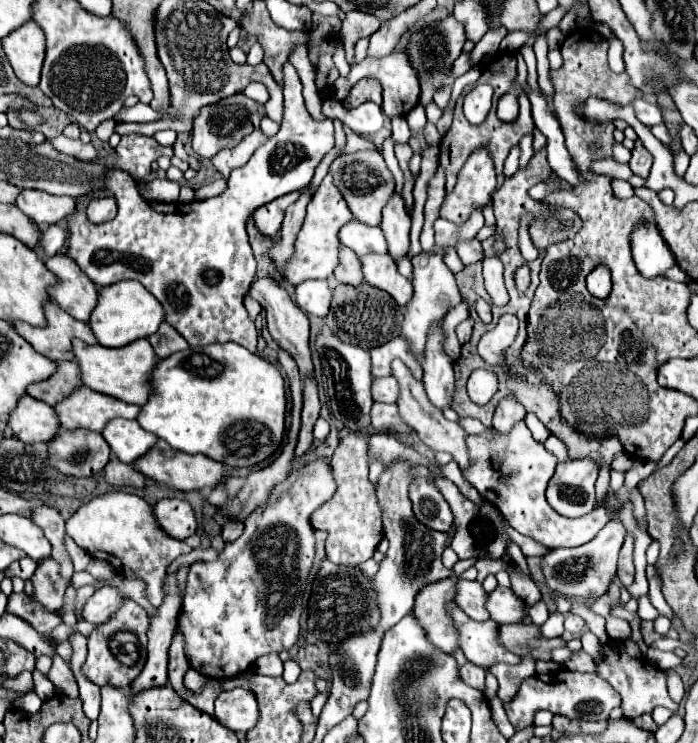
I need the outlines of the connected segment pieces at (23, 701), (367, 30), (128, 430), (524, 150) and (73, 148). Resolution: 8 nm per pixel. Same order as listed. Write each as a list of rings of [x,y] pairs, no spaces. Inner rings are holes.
[[[27,692],[25,696],[21,696],[21,698],[15,700],[15,706],[21,708],[21,710],[27,710],[27,712],[39,712],[41,704],[43,702],[41,702],[41,698],[35,692]]]
[[[349,12],[343,20],[343,36],[345,36],[345,50],[347,50],[347,60],[353,60],[355,54],[355,44],[361,38],[369,38],[375,30],[379,30],[381,22],[371,16],[371,14],[363,14],[363,12]]]
[[[113,418],[111,422],[107,422],[101,434],[105,442],[111,446],[113,454],[125,464],[131,464],[135,458],[143,456],[157,440],[151,432],[143,430],[135,420],[123,418]]]
[[[525,136],[525,138],[519,142],[519,148],[521,150],[521,155],[519,158],[519,169],[525,168],[533,156],[533,148],[531,148],[531,142],[533,142],[533,138],[531,138],[531,136]]]
[[[63,134],[51,138],[49,142],[55,146],[55,150],[59,150],[63,154],[69,154],[77,160],[95,160],[97,158],[97,150],[93,148],[93,144],[83,144],[81,140],[71,140]]]

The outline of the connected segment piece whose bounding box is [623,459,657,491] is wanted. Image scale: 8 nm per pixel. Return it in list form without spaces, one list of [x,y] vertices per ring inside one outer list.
[[[635,459],[633,467],[626,472],[624,489],[630,491],[631,489],[637,487],[638,483],[651,475],[657,468],[657,461],[647,461],[643,462],[640,459]]]

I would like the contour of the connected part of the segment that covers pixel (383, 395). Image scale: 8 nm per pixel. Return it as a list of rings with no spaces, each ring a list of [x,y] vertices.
[[[393,376],[373,378],[371,392],[373,392],[375,402],[395,402],[397,394],[399,394],[399,386],[397,386],[397,380]]]

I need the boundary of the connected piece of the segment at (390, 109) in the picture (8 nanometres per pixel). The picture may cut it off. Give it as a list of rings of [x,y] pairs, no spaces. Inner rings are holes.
[[[393,52],[393,54],[389,54],[389,56],[385,56],[385,58],[379,58],[379,60],[375,60],[375,58],[365,58],[361,64],[355,64],[355,66],[351,66],[351,72],[349,72],[349,76],[345,76],[345,78],[339,78],[337,82],[335,82],[335,86],[333,86],[333,98],[337,98],[337,100],[343,100],[347,94],[349,94],[349,88],[353,86],[353,78],[377,78],[379,82],[381,82],[381,86],[383,86],[383,104],[381,104],[381,108],[383,108],[383,112],[389,116],[389,118],[397,118],[397,116],[403,116],[403,114],[407,114],[411,108],[415,108],[417,104],[419,104],[419,80],[417,80],[417,74],[415,74],[415,70],[409,66],[409,60],[407,60],[407,56],[403,54],[403,52]]]

